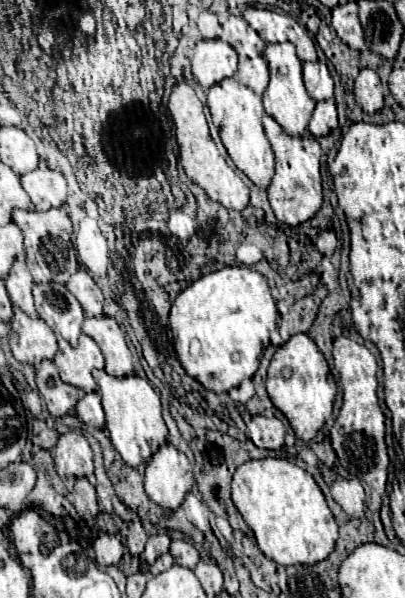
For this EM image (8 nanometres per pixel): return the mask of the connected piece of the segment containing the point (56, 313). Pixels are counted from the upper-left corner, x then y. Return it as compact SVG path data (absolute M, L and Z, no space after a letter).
M60 282L34 284L32 294L38 316L56 334L76 346L76 340L80 336L80 324L84 320L84 310L74 294L70 294L70 290Z

